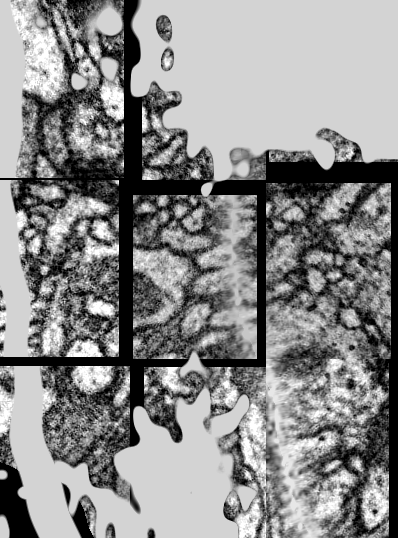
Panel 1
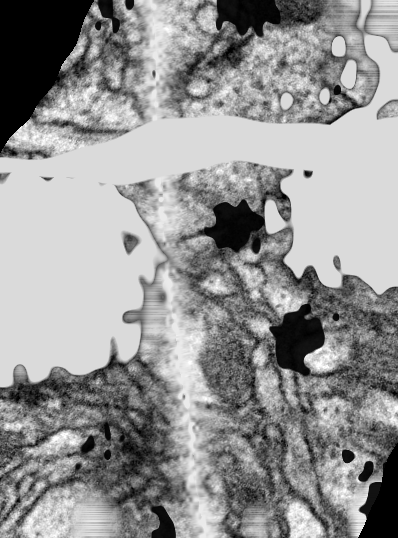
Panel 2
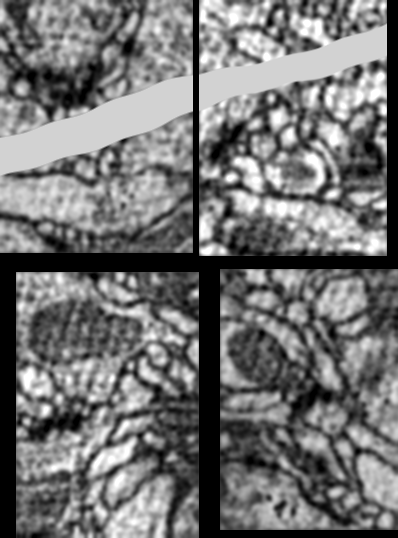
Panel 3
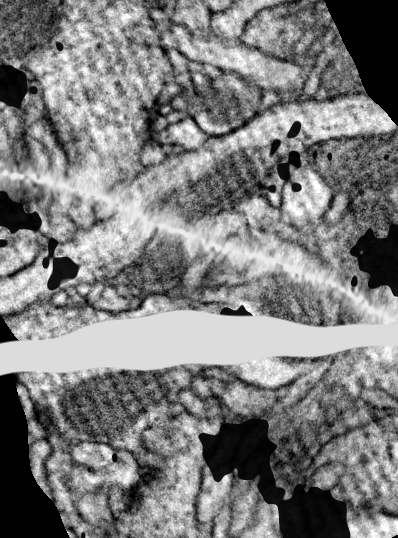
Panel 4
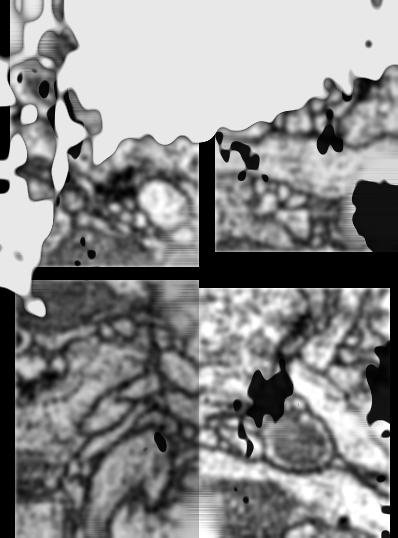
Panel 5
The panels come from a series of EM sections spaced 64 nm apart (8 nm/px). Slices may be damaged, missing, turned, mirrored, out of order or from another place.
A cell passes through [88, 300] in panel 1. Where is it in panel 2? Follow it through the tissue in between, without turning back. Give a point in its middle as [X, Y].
[260, 357]

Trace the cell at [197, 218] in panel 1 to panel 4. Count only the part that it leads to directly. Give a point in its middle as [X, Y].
[206, 386]

